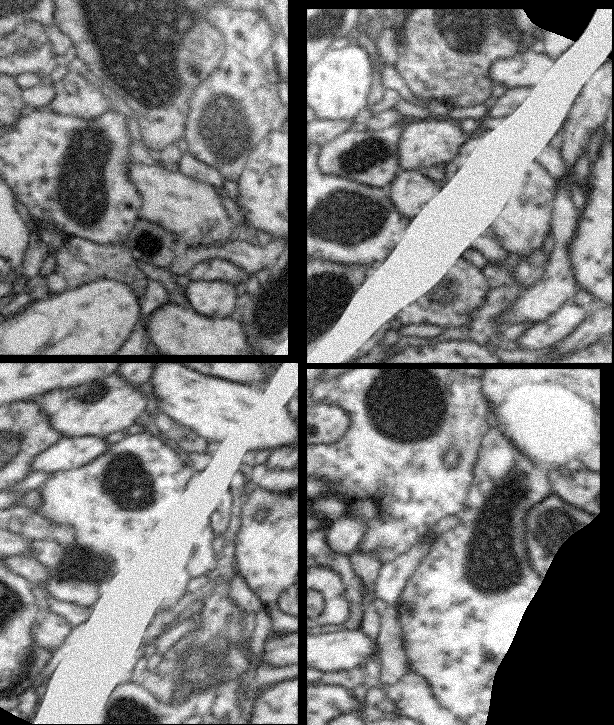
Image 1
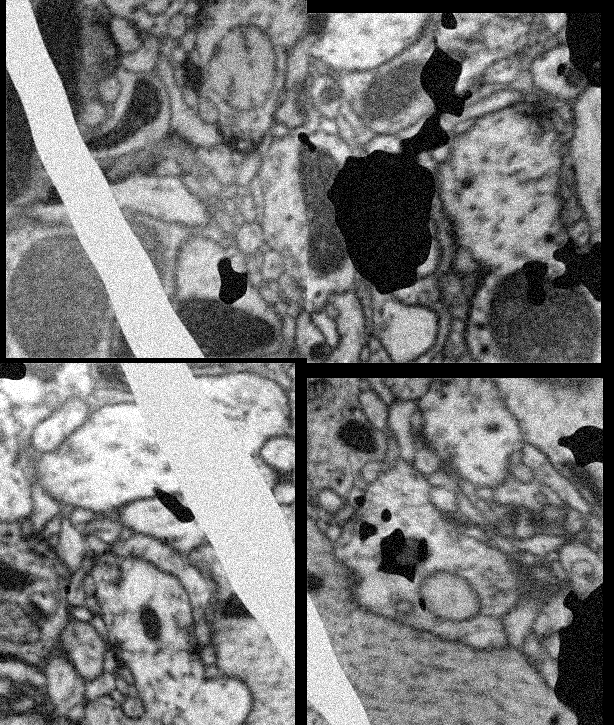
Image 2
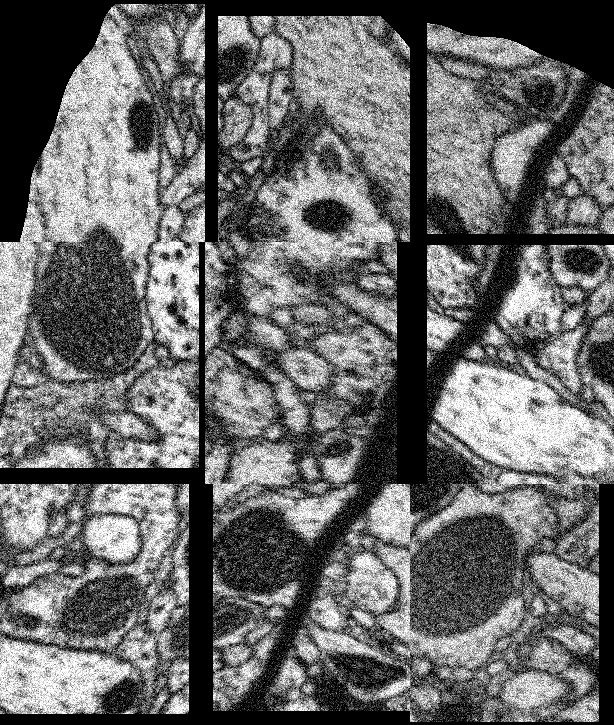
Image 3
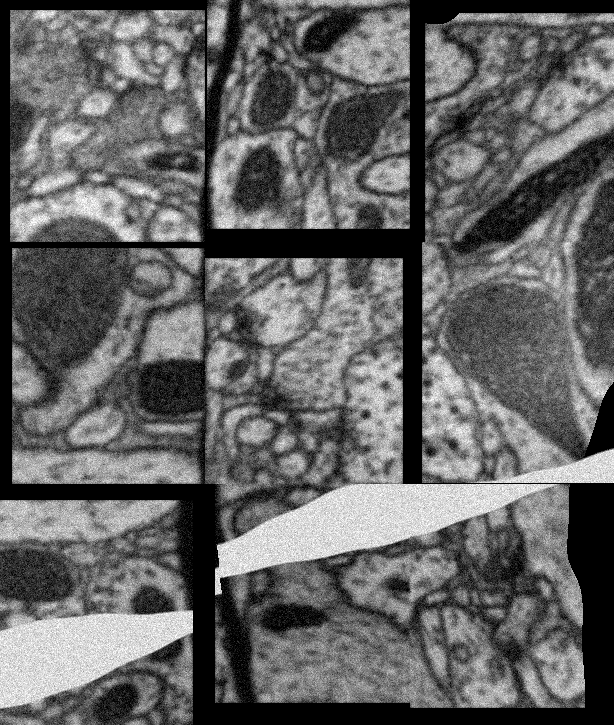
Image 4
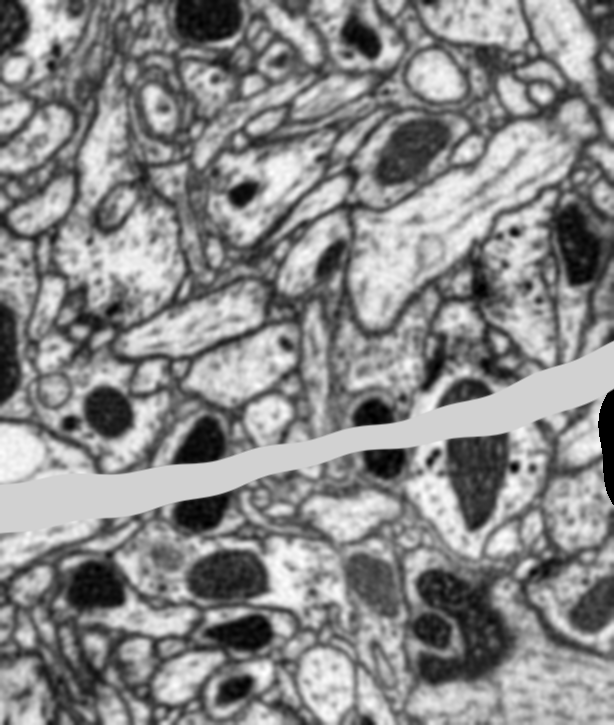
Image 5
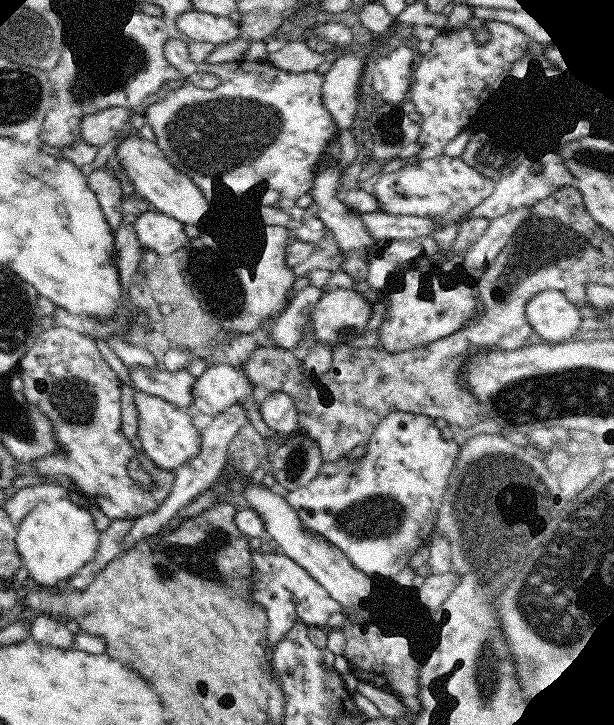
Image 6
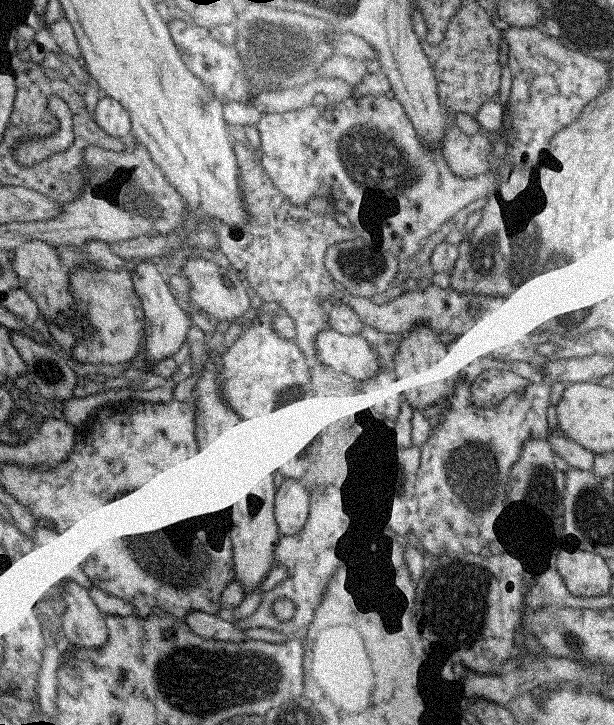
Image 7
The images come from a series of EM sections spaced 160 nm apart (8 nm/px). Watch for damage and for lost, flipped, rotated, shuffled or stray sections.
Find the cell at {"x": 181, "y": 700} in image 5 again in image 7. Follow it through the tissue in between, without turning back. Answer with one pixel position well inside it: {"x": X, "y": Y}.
{"x": 583, "y": 573}

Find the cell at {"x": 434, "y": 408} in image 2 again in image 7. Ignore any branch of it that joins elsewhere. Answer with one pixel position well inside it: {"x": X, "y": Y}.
{"x": 367, "y": 157}

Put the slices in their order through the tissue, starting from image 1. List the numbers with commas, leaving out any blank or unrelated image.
1, 5, 7, 6, 4, 3, 2

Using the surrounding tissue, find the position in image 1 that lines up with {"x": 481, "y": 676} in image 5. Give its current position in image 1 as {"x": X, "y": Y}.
{"x": 172, "y": 1}

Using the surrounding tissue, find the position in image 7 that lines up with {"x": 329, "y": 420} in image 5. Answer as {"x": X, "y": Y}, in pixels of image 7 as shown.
{"x": 335, "y": 292}

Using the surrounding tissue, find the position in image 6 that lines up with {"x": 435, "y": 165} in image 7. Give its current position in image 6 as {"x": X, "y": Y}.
{"x": 333, "y": 570}

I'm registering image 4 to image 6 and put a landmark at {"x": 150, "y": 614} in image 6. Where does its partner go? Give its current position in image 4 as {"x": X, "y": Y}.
{"x": 346, "y": 676}

